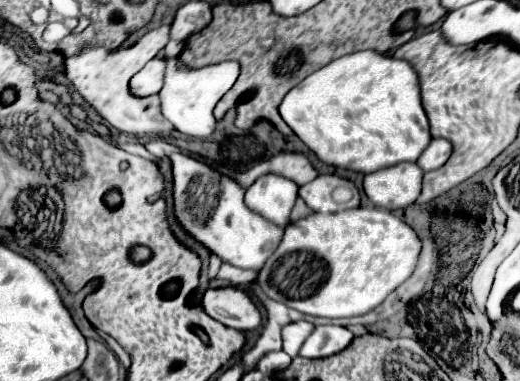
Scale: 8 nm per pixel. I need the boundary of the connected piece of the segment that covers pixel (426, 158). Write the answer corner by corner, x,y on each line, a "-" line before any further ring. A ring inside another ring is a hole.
433,139
425,151
419,155
419,159
415,161
423,171
433,171
439,169
441,165
445,165
445,161
449,159
453,147
449,145
449,141
445,139

